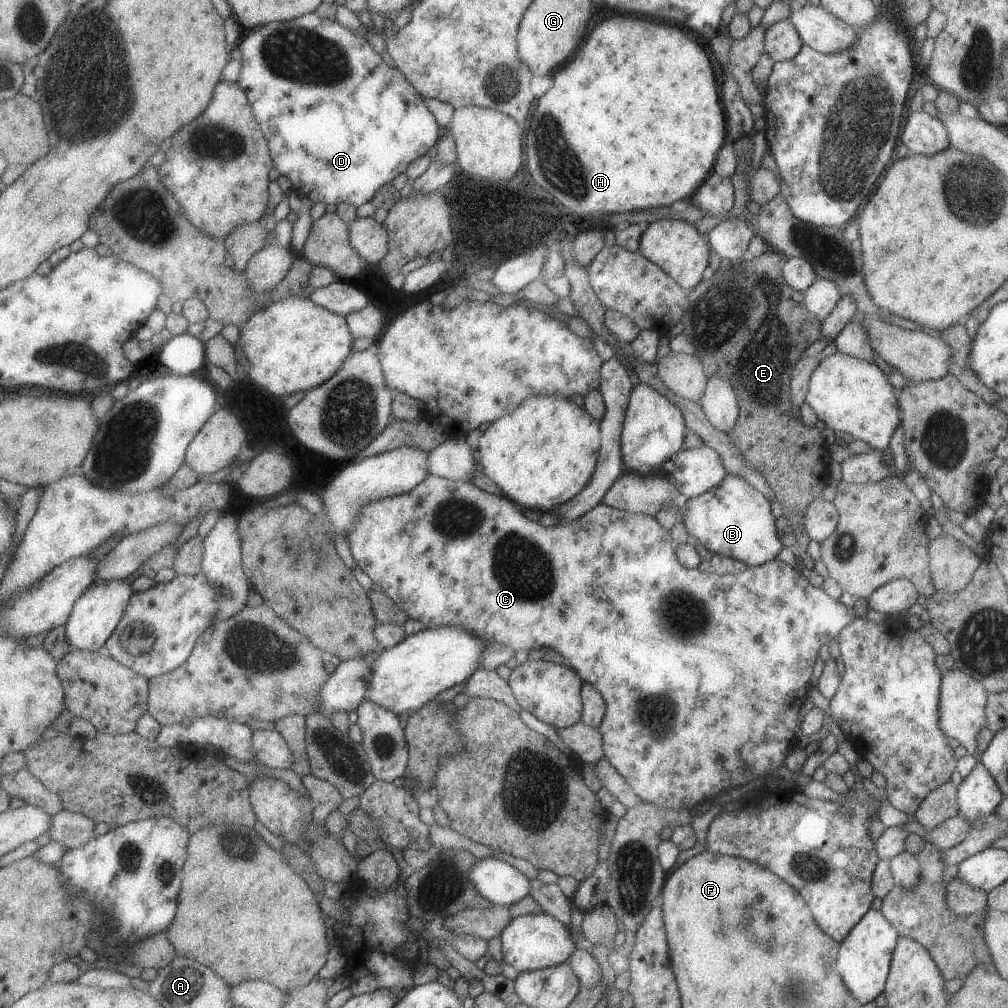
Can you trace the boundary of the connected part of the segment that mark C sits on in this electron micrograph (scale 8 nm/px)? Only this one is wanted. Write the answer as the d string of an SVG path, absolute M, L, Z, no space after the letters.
M430 474L411 492L366 504L358 514L348 540L353 558L361 570L425 628L457 625L494 646L505 644L515 652L525 648L554 648L570 660L569 665L581 675L582 682L591 683L606 702L607 709L599 726L604 757L643 803L662 809L693 810L697 804L722 796L733 786L757 777L767 781L770 790L779 789L782 778L779 768L802 735L797 712L811 688L811 668L818 657L817 651L836 637L842 628L859 618L855 612L857 608L845 607L841 601L827 596L821 587L813 587L799 569L777 560L756 567L748 566L736 575L719 576L713 570L706 573L698 568L686 569L677 560L675 543L669 534L669 529L661 527L654 516L613 509L601 502L575 522L546 527L529 520L522 507L505 494L497 496L470 482Z

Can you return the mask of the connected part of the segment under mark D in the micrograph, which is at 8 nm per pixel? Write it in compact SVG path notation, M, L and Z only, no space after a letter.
M309 13L288 21L277 21L249 30L240 42L237 58L242 64L238 83L245 89L252 102L256 119L260 122L272 152L275 167L281 175L285 175L293 184L293 188L307 195L315 203L341 204L348 202L360 207L371 202L377 191L391 184L396 176L403 174L418 158L427 154L441 140L446 128L441 126L426 98L413 86L413 83L396 66L392 67L383 60L381 53L364 37L349 28L343 28L337 21L323 18L321 15Z

